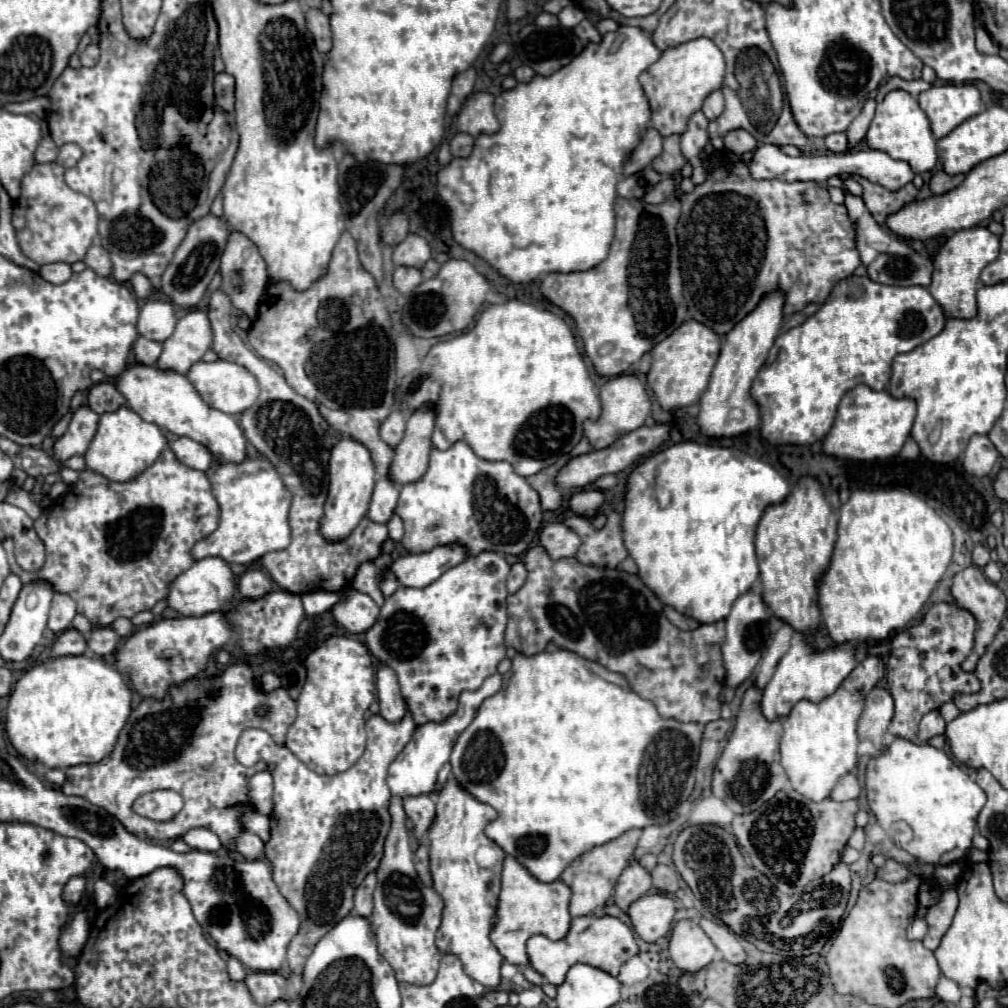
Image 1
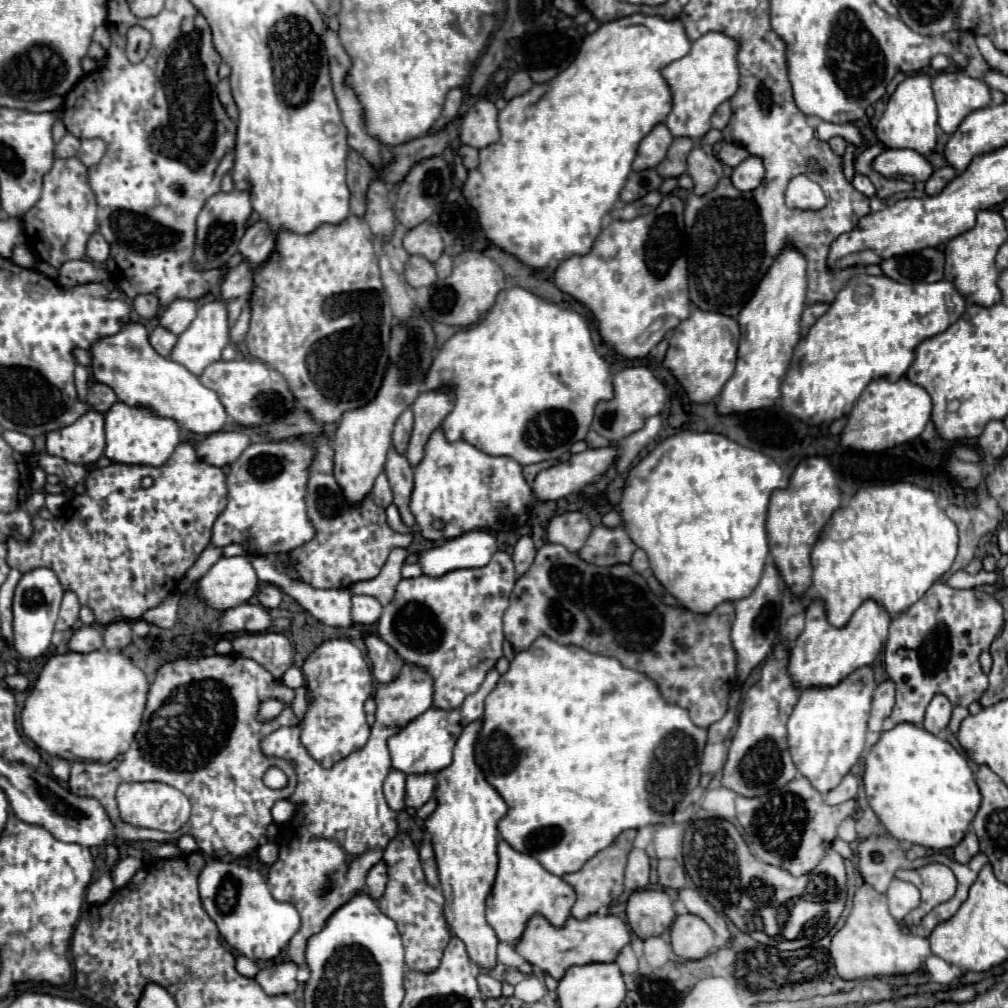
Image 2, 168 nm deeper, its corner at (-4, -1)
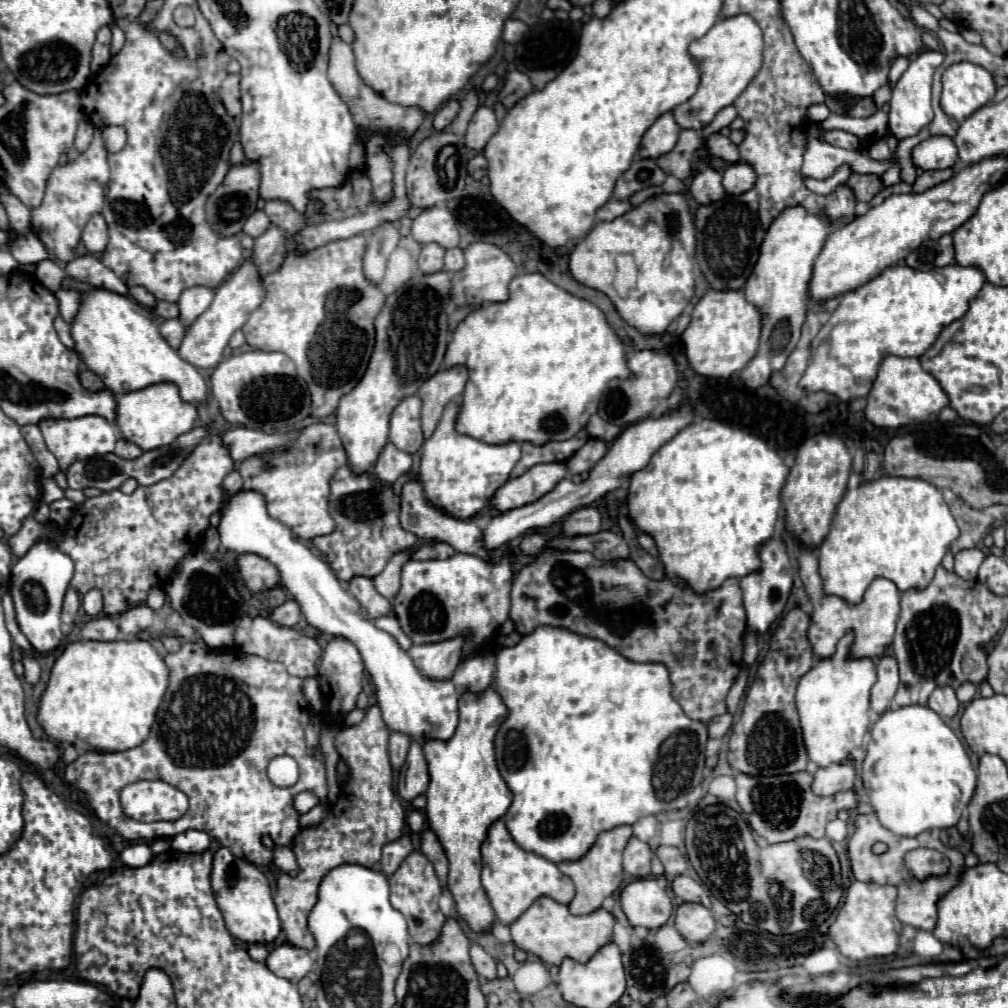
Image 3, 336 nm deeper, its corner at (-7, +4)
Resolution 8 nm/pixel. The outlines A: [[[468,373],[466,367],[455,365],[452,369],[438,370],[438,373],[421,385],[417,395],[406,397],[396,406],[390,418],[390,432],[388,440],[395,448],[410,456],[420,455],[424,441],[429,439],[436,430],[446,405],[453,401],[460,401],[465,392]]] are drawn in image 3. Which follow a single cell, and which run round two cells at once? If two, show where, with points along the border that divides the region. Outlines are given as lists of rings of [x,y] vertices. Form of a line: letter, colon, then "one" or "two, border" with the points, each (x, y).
A: two, border (417, 394), (421, 401), (421, 433), (425, 439)

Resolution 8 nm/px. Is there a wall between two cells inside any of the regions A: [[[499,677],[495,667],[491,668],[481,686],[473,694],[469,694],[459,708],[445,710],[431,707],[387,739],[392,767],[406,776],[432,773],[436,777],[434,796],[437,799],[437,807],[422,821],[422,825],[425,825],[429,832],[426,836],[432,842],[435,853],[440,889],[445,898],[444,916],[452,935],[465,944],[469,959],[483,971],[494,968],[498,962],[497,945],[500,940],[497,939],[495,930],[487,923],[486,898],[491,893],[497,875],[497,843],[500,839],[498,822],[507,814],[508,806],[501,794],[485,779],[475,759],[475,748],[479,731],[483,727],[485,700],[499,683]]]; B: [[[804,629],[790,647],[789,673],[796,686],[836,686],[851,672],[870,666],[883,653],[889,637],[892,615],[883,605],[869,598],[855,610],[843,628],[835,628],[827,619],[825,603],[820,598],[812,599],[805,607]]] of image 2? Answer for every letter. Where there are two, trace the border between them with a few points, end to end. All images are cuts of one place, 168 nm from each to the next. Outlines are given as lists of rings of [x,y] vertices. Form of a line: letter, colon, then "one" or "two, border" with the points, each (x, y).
A: two, border (481, 719), (472, 721), (461, 732), (454, 742), (450, 763), (433, 774)
B: one

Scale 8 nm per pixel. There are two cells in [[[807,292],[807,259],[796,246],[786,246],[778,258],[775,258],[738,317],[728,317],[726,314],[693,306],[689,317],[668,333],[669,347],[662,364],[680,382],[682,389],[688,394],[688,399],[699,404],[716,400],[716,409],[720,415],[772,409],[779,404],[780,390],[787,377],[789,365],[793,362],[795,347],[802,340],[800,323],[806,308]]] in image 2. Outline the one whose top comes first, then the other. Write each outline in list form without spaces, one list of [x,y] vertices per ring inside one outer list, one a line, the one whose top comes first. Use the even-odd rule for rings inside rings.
[[[786,246],[737,317],[741,330],[737,363],[732,378],[716,400],[720,415],[772,409],[779,404],[780,390],[793,362],[795,347],[802,340],[800,323],[807,292],[807,259],[796,246]]]
[[[693,306],[689,317],[668,333],[669,347],[662,364],[673,373],[693,403],[711,403],[720,397],[726,382],[734,374],[740,334],[737,317]]]

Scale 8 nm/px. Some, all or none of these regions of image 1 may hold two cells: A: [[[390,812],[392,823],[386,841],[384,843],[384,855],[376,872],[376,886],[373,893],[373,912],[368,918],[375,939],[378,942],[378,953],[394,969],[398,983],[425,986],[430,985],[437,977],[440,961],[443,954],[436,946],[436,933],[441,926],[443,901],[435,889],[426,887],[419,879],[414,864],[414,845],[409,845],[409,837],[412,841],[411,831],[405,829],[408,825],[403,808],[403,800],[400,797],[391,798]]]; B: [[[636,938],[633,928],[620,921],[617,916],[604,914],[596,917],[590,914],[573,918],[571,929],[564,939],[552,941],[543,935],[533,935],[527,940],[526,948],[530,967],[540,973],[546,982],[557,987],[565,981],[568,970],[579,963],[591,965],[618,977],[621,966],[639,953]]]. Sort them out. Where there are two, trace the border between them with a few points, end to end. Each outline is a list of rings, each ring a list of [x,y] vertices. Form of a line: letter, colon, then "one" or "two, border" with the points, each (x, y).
A: one
B: one

